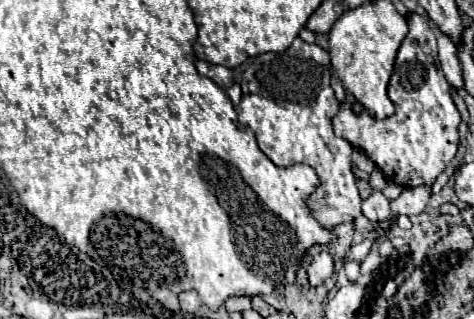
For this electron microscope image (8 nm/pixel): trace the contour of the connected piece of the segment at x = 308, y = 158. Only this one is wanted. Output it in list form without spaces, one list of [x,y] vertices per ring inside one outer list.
[[[296,38],[288,50],[282,54],[260,54],[252,60],[248,70],[242,78],[242,100],[236,106],[238,120],[252,128],[256,134],[260,150],[280,168],[292,168],[294,164],[308,164],[318,174],[320,184],[306,200],[312,216],[324,224],[324,228],[334,228],[342,222],[352,222],[360,216],[360,194],[356,188],[356,178],[352,174],[352,146],[336,138],[332,132],[332,116],[338,112],[338,100],[334,90],[330,88],[330,58],[328,52],[322,50],[318,44],[306,44],[304,40]]]

